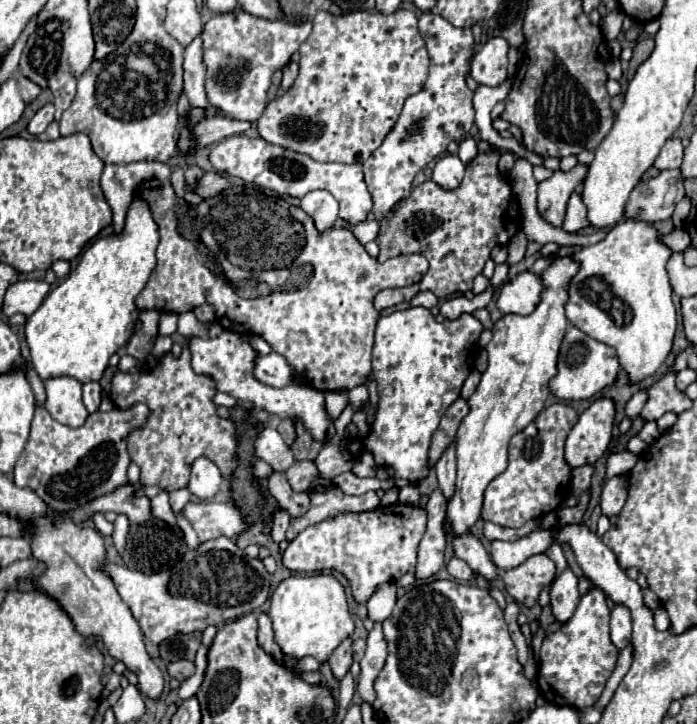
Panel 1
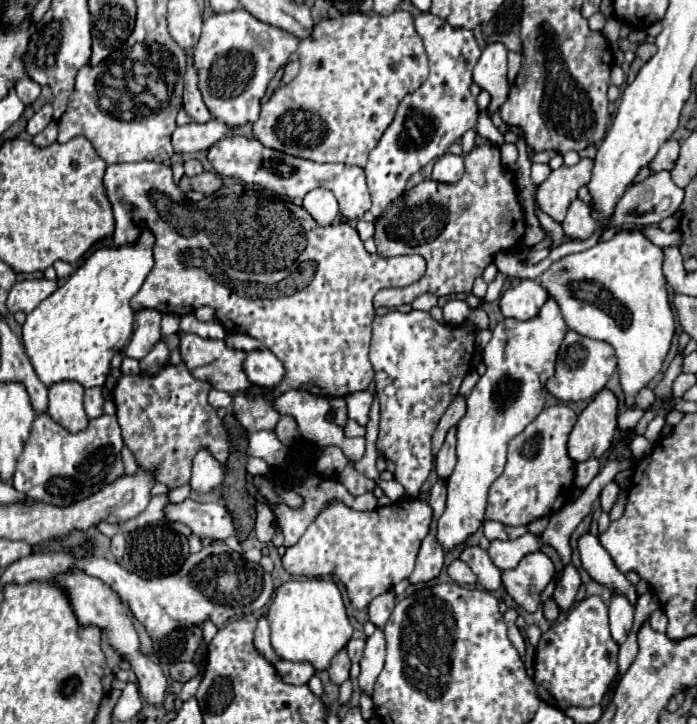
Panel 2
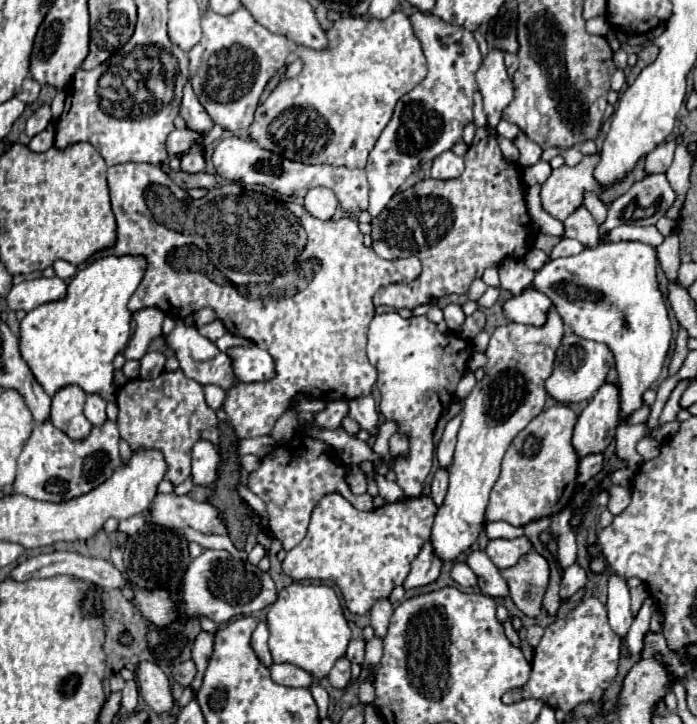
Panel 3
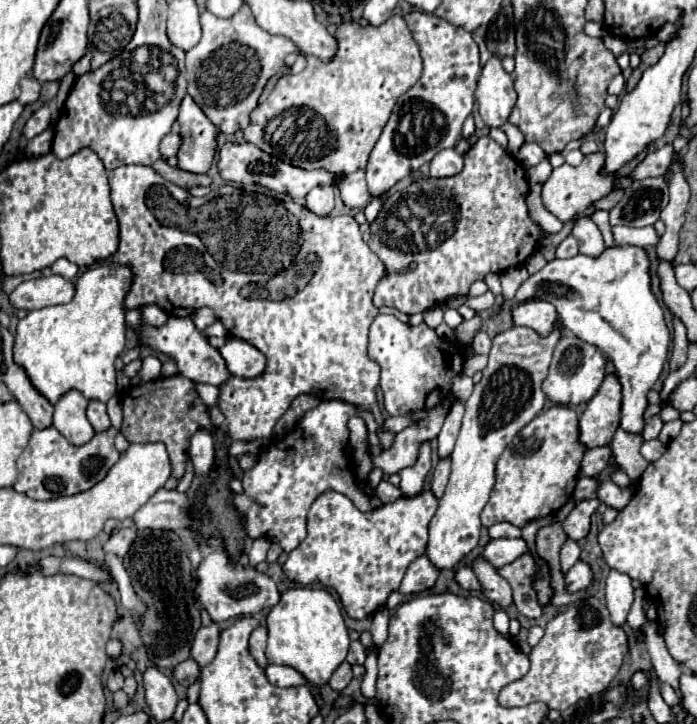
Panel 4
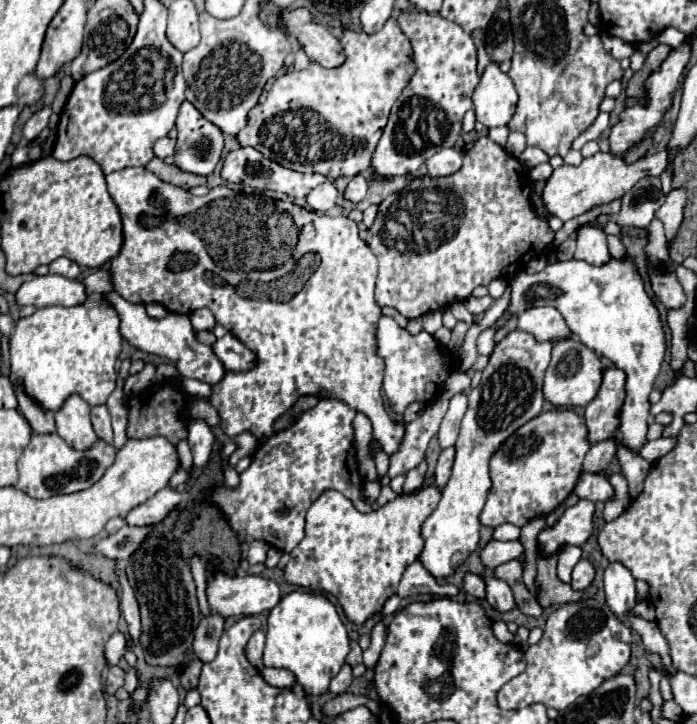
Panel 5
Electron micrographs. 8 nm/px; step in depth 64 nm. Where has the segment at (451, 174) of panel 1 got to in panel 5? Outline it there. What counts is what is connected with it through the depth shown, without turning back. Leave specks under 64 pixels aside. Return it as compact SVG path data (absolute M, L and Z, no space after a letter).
M444 148L438 154L434 154L426 164L428 164L428 174L432 178L450 176L458 172L462 166L462 152L456 148Z

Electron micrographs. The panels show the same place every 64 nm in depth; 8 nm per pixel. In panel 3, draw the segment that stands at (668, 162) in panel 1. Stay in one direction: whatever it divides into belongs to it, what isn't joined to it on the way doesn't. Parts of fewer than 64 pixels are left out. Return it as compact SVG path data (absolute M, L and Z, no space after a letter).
M668 140L664 144L660 144L648 158L646 158L646 172L648 174L658 174L658 172L666 172L674 160L674 150L676 150L676 142Z

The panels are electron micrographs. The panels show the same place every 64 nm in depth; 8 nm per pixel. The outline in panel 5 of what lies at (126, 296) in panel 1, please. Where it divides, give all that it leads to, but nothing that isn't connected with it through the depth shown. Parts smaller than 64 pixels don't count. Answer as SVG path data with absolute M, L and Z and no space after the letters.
M98 268L84 276L86 300L72 308L46 306L36 310L28 318L20 318L14 334L10 336L10 362L12 380L22 382L26 394L30 394L42 408L58 410L72 394L80 394L90 406L106 404L108 396L116 388L114 364L122 350L120 318L106 300L114 292L112 270Z

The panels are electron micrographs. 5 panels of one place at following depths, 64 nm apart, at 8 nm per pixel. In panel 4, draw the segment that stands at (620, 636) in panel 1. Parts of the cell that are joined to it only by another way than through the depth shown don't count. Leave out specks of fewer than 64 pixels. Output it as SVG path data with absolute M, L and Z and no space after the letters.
M610 570L606 578L606 608L610 612L612 622L618 628L626 626L626 616L628 616L632 600L634 600L632 580L626 574Z

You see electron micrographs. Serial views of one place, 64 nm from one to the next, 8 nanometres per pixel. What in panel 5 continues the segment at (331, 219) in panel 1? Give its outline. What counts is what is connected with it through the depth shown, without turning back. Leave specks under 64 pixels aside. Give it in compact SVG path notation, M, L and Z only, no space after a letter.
M326 180L324 184L316 186L310 194L308 194L308 206L316 212L328 212L330 208L334 208L338 198L338 192L334 188L334 184L330 180Z

